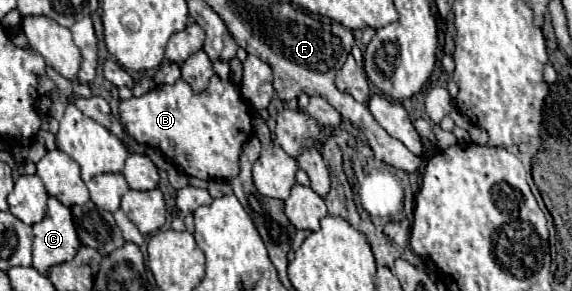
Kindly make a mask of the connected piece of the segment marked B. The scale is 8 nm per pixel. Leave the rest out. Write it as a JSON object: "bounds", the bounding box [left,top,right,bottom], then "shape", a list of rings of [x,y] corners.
{"bounds":[119,75,253,181],"shape":[[[213,75],[209,79],[209,87],[201,93],[195,93],[191,85],[183,79],[177,79],[173,85],[155,85],[149,93],[141,97],[131,97],[131,99],[121,101],[119,119],[135,141],[157,147],[175,167],[183,167],[185,175],[207,179],[207,181],[209,179],[233,179],[237,175],[241,147],[253,133],[251,109],[241,97],[237,85],[231,79],[221,79],[219,75]]]}

